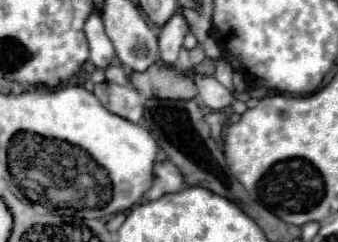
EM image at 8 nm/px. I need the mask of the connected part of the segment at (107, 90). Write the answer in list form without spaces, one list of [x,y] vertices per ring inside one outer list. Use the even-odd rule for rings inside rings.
[[[96,83],[94,85],[94,95],[100,99],[100,103],[110,111],[116,113],[124,119],[130,119],[134,123],[140,121],[142,117],[142,107],[144,107],[144,97],[130,85],[122,87],[118,83]]]

